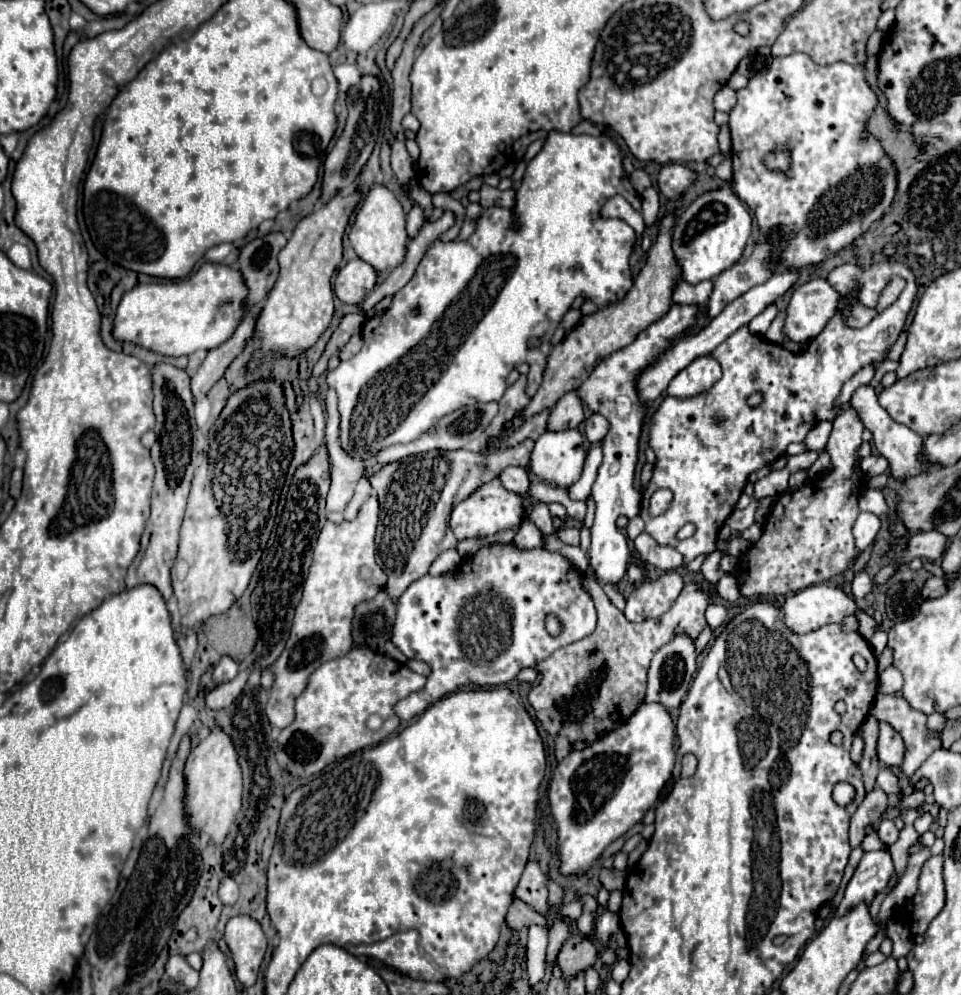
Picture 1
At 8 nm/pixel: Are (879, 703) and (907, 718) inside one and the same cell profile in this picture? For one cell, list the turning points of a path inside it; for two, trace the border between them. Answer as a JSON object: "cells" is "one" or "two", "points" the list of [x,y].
{"cells":"one","points":[[888,712]]}

